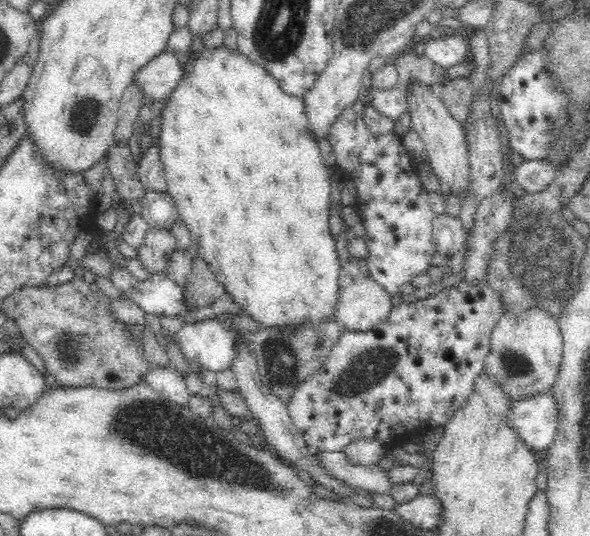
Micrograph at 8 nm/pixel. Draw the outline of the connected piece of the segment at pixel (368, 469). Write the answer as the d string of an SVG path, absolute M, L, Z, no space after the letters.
M308 447L309 455L313 455L317 459L317 464L327 477L333 477L347 487L359 487L368 492L382 492L389 495L389 477L376 464L358 464L352 462L344 451L327 452L325 450L317 450Z

